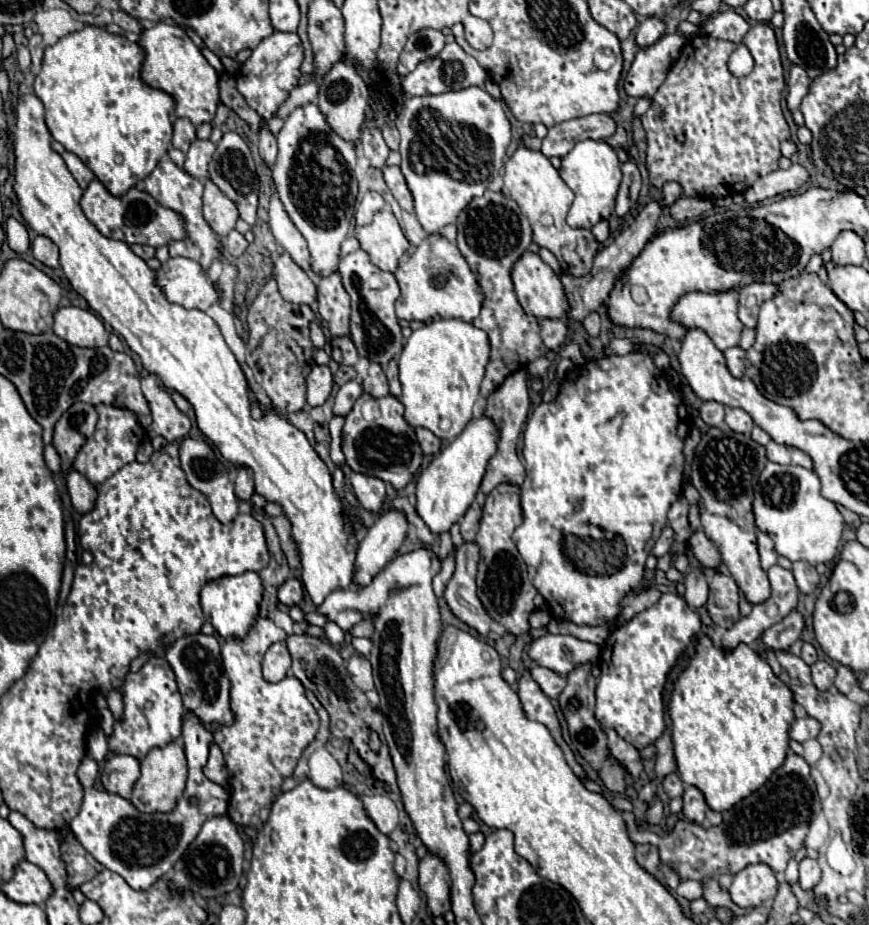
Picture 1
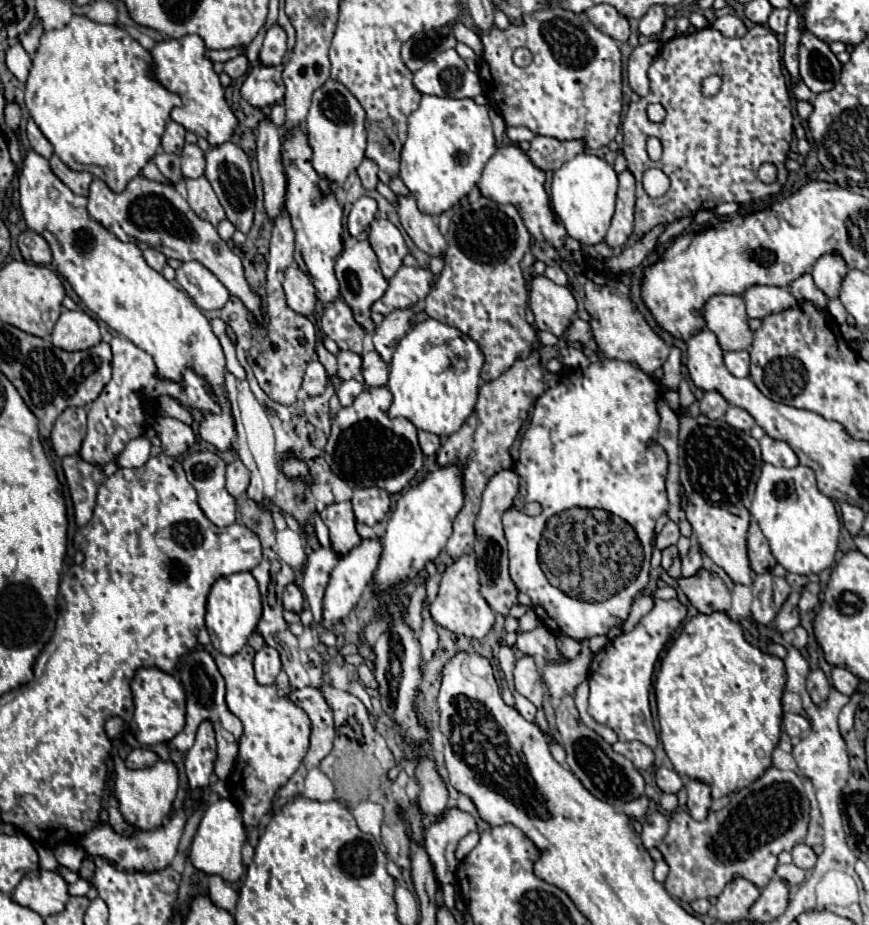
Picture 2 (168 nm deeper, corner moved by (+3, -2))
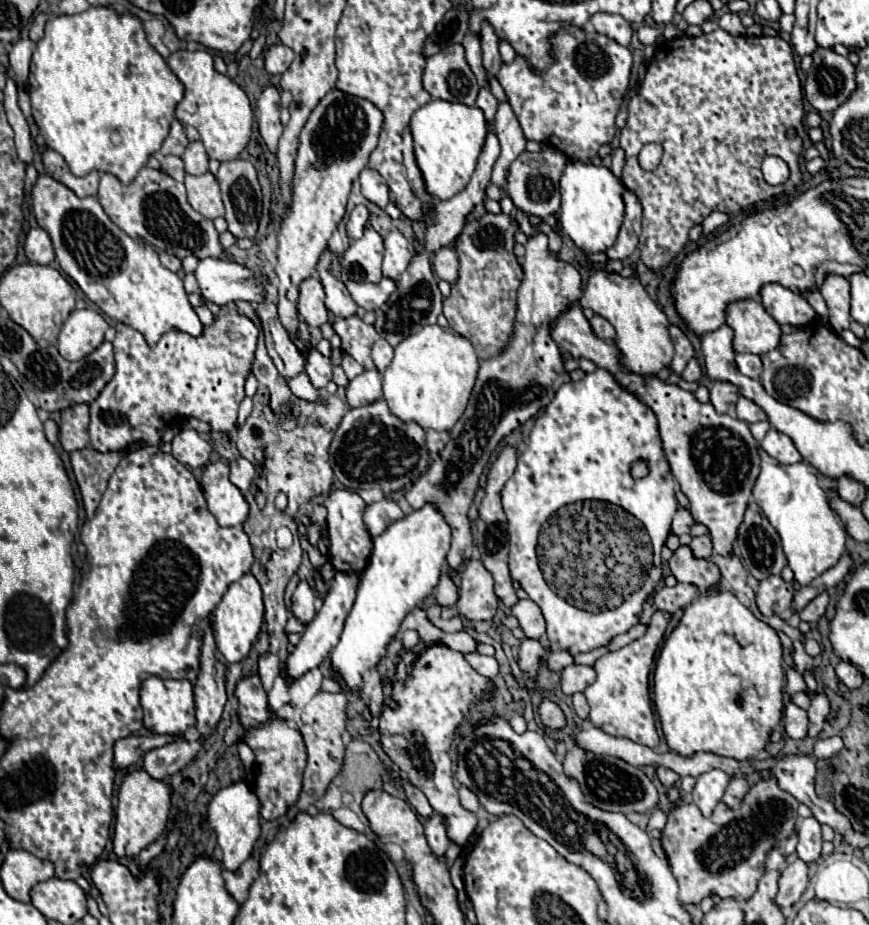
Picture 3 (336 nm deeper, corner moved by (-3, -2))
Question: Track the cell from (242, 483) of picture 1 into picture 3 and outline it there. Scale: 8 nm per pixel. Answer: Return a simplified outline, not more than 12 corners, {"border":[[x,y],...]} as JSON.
{"border":[[245,457],[231,461],[231,483],[243,493],[255,467]]}

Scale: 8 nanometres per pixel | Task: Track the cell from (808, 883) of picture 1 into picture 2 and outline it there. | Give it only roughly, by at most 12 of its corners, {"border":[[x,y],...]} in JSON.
{"border":[[805,843],[791,851],[793,863],[805,871],[817,861],[815,851]]}

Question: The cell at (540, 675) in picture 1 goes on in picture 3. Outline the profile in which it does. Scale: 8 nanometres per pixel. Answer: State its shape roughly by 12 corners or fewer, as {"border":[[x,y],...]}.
{"border":[[569,665],[561,671],[565,695],[583,693],[595,681],[589,665]]}

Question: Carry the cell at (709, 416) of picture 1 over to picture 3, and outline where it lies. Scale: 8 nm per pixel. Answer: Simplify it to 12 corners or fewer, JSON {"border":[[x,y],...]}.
{"border":[[715,381],[711,403],[717,413],[733,413],[735,385]]}

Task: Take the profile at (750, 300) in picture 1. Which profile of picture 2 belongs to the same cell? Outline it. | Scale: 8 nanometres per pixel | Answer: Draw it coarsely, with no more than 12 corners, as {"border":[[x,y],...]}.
{"border":[[753,285],[743,295],[747,315],[763,319],[797,299],[781,287]]}

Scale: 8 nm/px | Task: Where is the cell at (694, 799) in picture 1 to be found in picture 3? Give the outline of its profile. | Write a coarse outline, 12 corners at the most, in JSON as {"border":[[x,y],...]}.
{"border":[[719,769],[697,777],[691,795],[705,817],[723,797],[729,777]]}

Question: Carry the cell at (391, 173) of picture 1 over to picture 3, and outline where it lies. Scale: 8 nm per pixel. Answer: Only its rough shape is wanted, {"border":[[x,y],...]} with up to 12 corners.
{"border":[[451,247],[435,253],[433,271],[439,279],[455,283],[457,253]]}

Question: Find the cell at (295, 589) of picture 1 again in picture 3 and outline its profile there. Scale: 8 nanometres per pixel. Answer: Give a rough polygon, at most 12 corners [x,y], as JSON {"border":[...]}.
{"border":[[299,581],[291,611],[299,621],[315,617],[313,589]]}

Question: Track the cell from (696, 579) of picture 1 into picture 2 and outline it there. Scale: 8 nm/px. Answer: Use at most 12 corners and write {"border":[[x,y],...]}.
{"border":[[699,545],[683,557],[683,577],[691,577],[701,569]]}

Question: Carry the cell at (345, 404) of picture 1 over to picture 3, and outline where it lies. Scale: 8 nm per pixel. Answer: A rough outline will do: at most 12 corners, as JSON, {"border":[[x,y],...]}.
{"border":[[365,371],[347,385],[351,407],[367,405],[383,395],[381,375]]}

